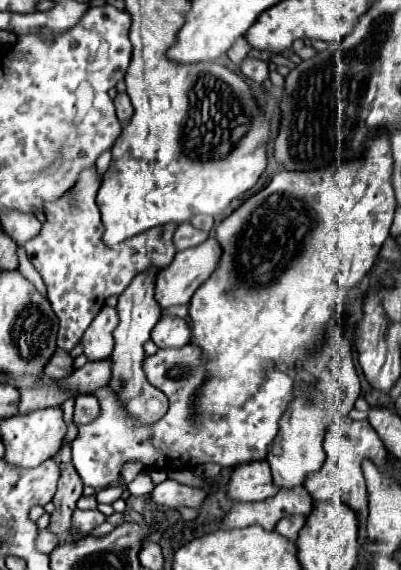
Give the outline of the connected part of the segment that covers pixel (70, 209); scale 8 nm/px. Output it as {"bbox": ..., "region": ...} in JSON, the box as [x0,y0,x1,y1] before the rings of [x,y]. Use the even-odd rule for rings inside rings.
{"bbox":[25,168,177,352],"region":[[[95,168],[81,172],[81,178],[75,188],[71,188],[61,200],[47,204],[47,220],[43,222],[41,232],[25,244],[27,256],[33,262],[35,270],[41,274],[47,286],[47,298],[61,322],[57,346],[65,352],[71,352],[81,342],[83,332],[105,306],[105,300],[109,296],[119,296],[121,292],[125,292],[125,288],[137,274],[149,268],[161,270],[169,266],[177,252],[171,242],[173,232],[177,228],[175,224],[151,228],[149,232],[135,236],[135,244],[121,244],[119,254],[107,248],[101,242],[103,222],[95,204],[97,190],[99,180]]]}

